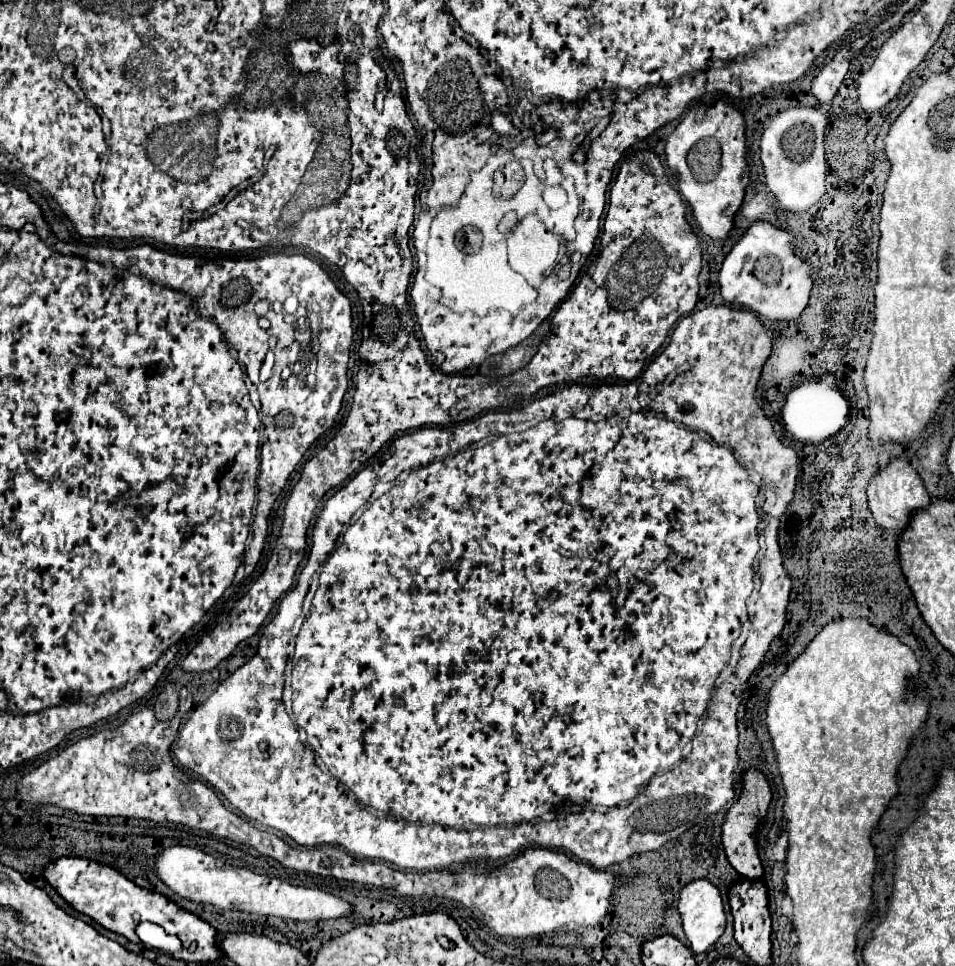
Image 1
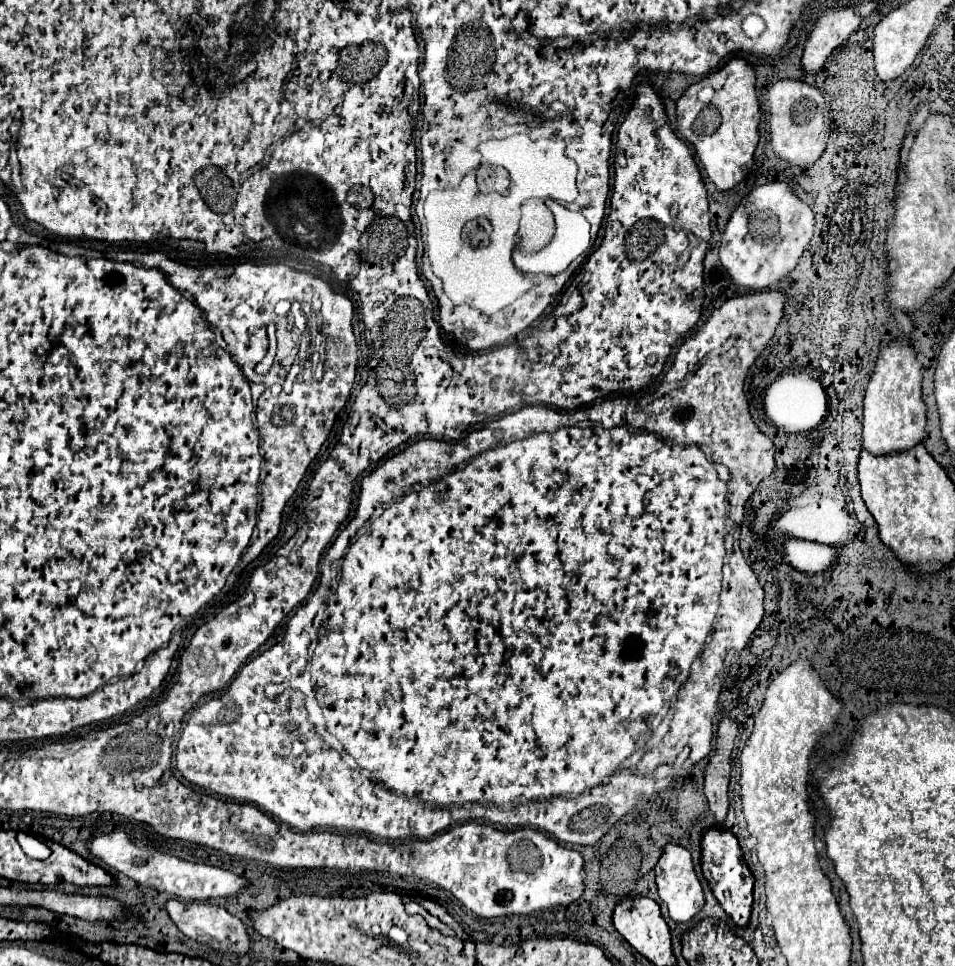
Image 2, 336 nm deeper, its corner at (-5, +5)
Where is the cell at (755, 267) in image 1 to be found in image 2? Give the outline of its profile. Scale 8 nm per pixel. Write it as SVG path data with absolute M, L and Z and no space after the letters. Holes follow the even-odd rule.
M768 182L750 190L732 212L720 240L720 262L730 278L750 290L776 286L810 244L814 232L814 212L804 204L786 182Z

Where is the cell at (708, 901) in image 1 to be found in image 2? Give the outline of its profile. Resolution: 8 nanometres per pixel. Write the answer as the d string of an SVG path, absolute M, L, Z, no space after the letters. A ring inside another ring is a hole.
M666 844L662 848L660 860L654 866L654 872L656 872L654 880L656 880L658 896L668 906L668 916L674 922L688 922L688 920L692 920L700 912L700 908L704 906L704 894L702 894L702 886L700 886L700 882L696 878L690 852L684 846Z

